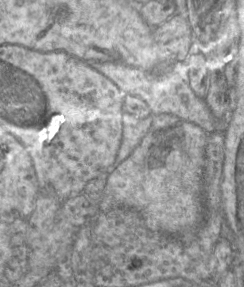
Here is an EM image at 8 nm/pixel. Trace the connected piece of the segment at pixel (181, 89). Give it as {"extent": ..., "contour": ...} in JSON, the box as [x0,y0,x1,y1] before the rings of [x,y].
{"extent":[90,62,226,132],"contour":[[[90,62],[90,65],[110,79],[123,93],[140,96],[152,114],[168,113],[199,125],[205,132],[224,132],[226,120],[214,117],[204,98],[198,97],[191,89],[189,78],[182,63],[163,64],[157,71],[144,71],[118,62]]]}

